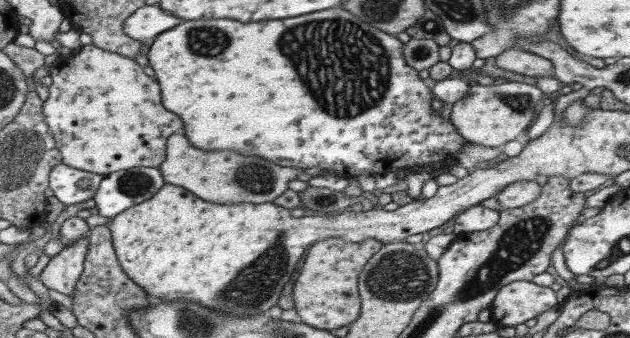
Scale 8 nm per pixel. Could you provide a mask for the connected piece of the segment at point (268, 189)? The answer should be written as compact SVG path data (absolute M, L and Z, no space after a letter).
M179 133L168 136L164 161L157 168L164 182L188 189L198 199L220 205L271 202L286 191L288 181L296 179L296 175L300 175L304 170L299 167L280 167L258 157L242 157L232 151L204 153L190 147L186 137Z

